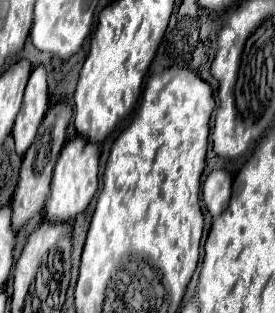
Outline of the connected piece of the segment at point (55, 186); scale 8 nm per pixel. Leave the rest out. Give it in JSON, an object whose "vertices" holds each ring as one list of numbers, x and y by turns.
{"vertices":[[74,137,62,149,62,155,58,157,58,163,56,163,56,169,54,169,54,175,52,175,50,199,46,201,46,209,44,209,46,221,58,221,58,223,72,221,76,215,80,215,90,205,92,197,96,195,98,167,100,165,88,165,88,159,86,159,86,153,84,153,86,145,88,145,86,139]]}

